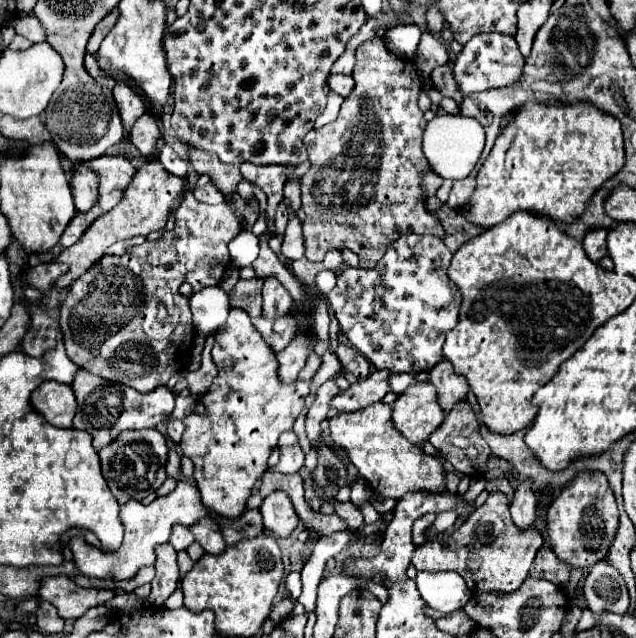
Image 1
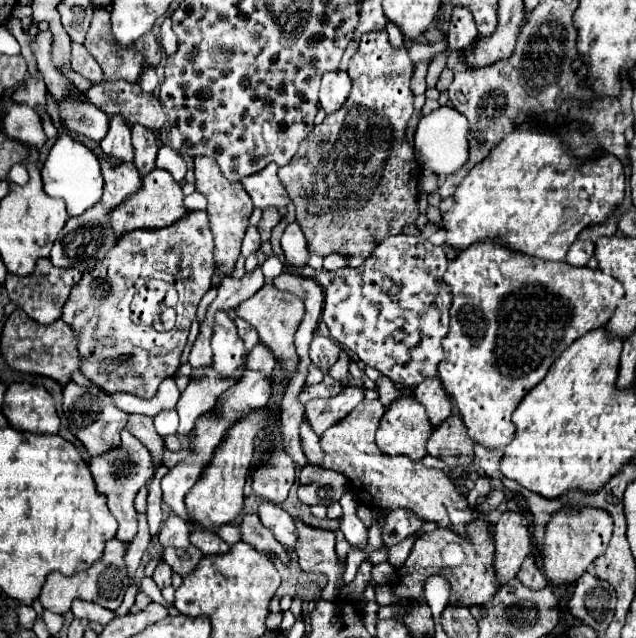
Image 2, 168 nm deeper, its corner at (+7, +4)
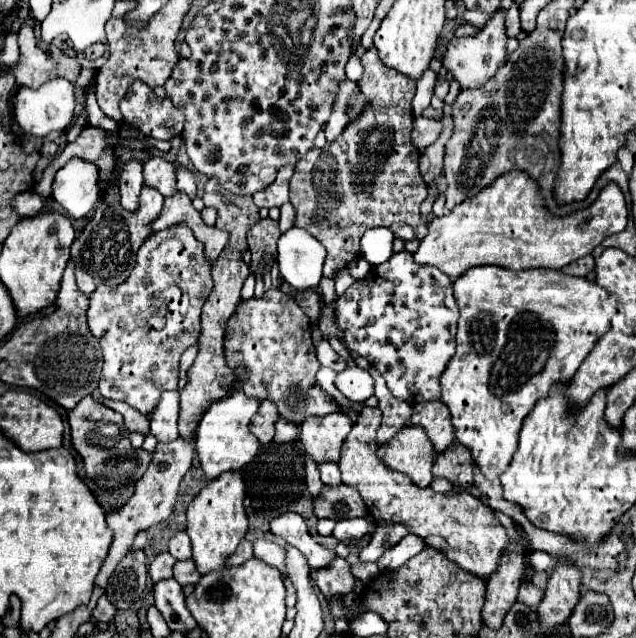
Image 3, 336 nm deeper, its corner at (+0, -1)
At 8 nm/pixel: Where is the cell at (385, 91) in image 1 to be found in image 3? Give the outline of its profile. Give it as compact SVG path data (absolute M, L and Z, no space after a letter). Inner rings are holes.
M369 48L363 56L363 78L359 82L361 92L369 98L369 108L359 116L359 120L343 130L335 144L325 144L319 150L311 150L303 160L297 162L295 174L291 178L289 200L295 208L295 226L311 232L327 250L323 274L335 278L335 274L349 266L361 256L361 236L369 228L385 226L401 240L423 240L427 236L427 222L421 218L421 202L427 198L427 184L419 174L419 150L411 142L413 112L411 100L415 96L415 82L397 72L387 72L379 58L375 58L375 48Z

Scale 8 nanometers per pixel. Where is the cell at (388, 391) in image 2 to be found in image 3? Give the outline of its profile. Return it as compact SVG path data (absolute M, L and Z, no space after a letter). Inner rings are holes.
M369 368L369 374L375 380L375 396L379 400L379 410L381 410L381 416L383 416L381 426L377 430L377 444L381 446L381 444L389 442L401 428L407 426L407 420L411 418L413 408L391 396L389 388L385 386L383 376L379 376L379 372L375 368Z

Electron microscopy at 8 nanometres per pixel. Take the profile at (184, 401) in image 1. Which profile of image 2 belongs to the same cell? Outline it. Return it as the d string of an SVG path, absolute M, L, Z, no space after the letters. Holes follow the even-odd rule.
M176 407L168 409L168 411L160 411L160 415L154 417L154 427L156 427L156 431L162 437L174 435L178 431L178 413L176 413Z

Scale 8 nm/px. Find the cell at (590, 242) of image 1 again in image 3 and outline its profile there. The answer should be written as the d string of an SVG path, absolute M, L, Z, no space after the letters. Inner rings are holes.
M589 254L589 256L583 256L583 258L567 264L567 268L563 268L563 272L565 272L565 274L571 274L571 276L581 276L581 278L583 278L583 276L587 276L587 272L591 272L593 268L595 268L595 260L593 260L593 256Z

